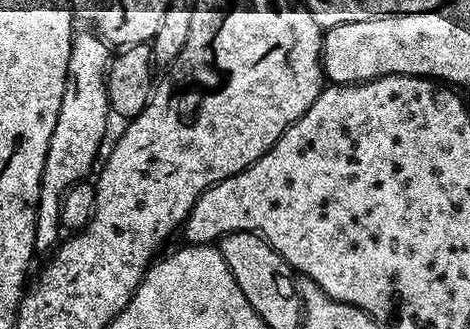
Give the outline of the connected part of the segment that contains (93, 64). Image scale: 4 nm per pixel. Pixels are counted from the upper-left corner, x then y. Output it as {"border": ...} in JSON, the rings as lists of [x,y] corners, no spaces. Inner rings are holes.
{"border":[[[78,31],[73,38],[71,58],[67,62],[65,89],[59,106],[59,118],[55,118],[55,130],[51,130],[51,142],[47,146],[45,169],[39,186],[35,242],[33,243],[38,253],[52,253],[62,239],[61,203],[63,198],[71,185],[78,184],[90,175],[88,172],[92,170],[93,163],[95,168],[98,163],[97,151],[105,140],[105,131],[109,128],[109,120],[111,121],[111,109],[105,85],[111,63],[111,48],[96,32],[81,31]]]}

